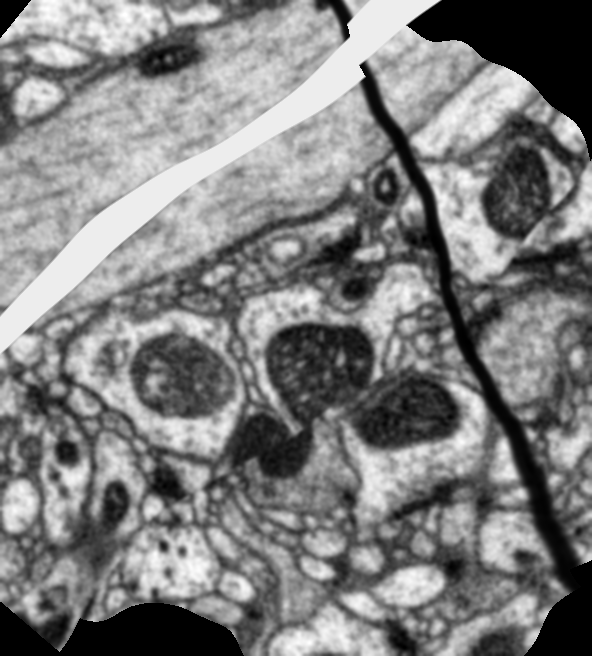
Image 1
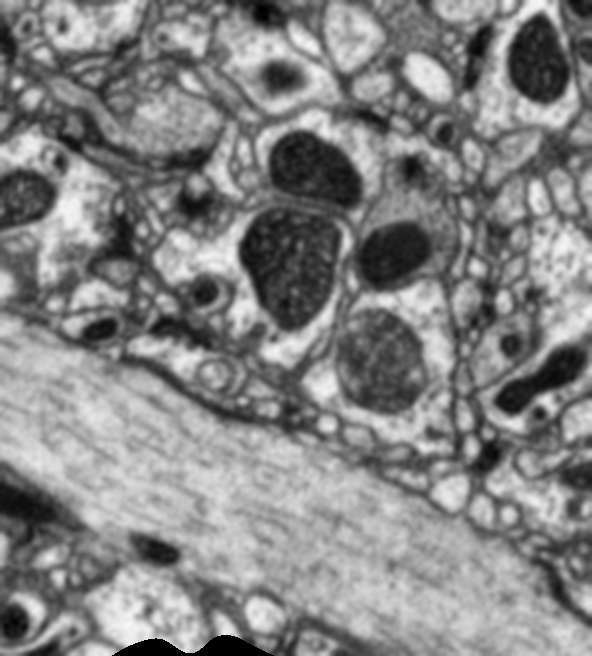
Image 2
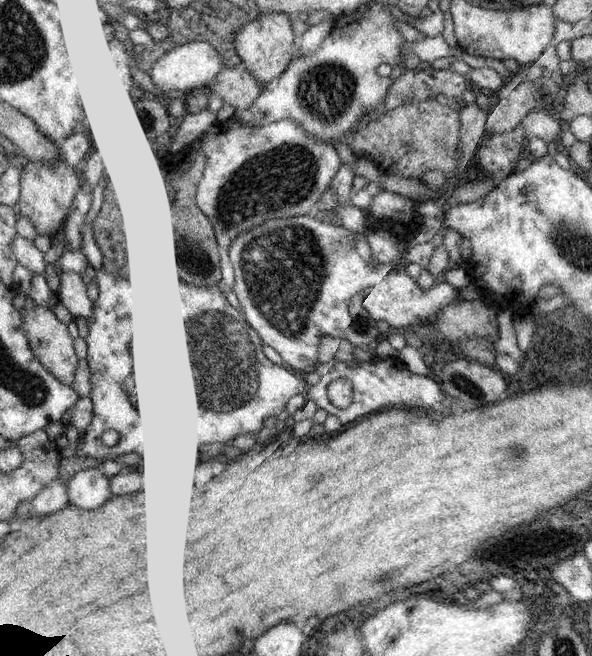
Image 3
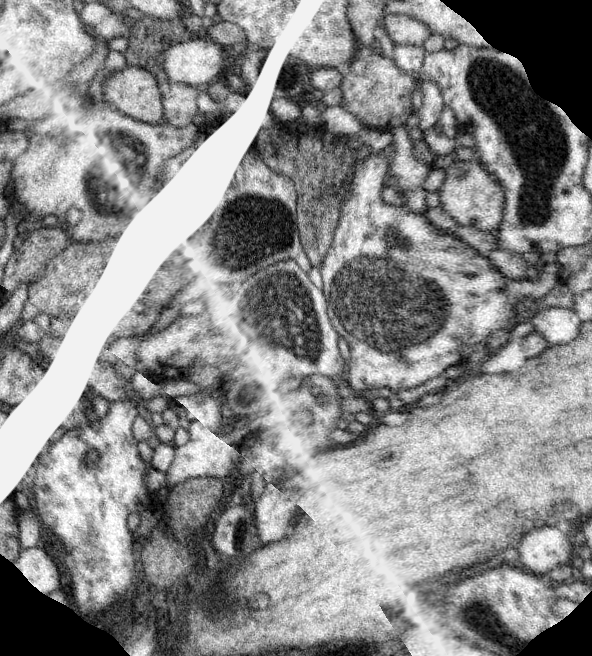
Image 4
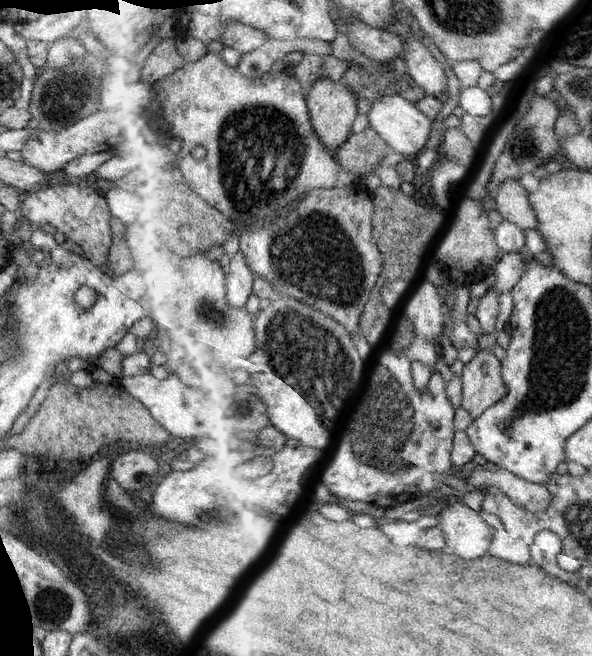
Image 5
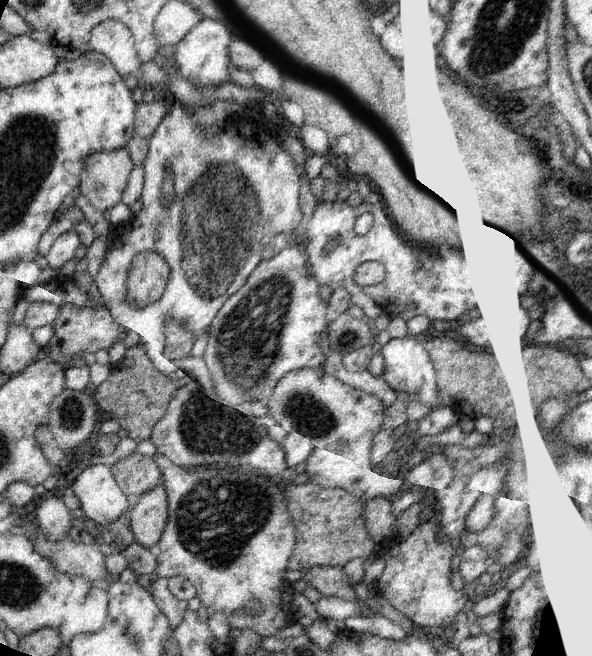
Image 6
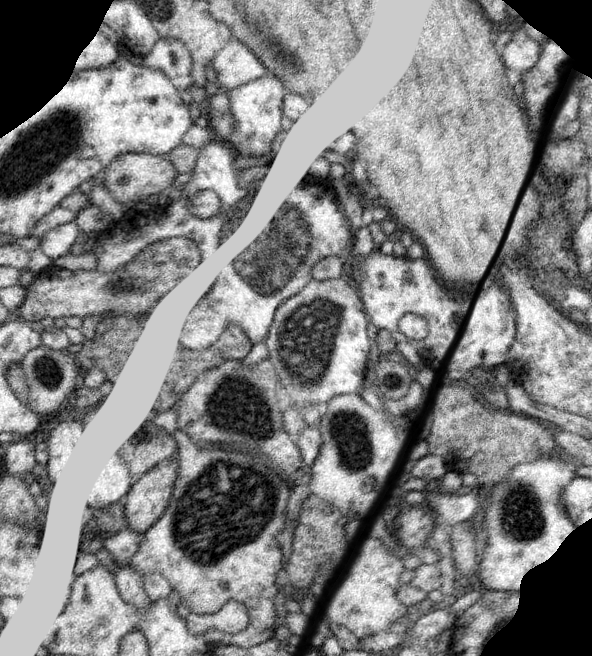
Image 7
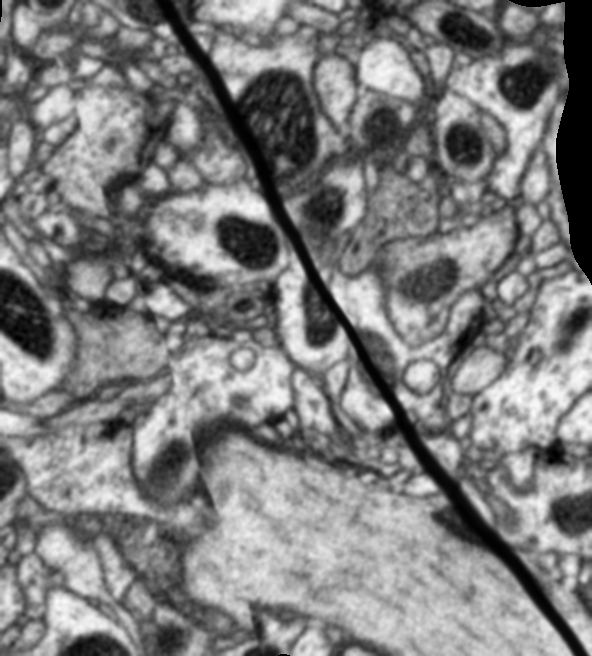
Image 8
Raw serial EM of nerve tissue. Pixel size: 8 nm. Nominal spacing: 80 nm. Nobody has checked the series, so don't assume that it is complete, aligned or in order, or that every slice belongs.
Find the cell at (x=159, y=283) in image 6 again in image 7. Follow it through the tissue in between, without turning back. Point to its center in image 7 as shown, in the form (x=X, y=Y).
(x=59, y=292)

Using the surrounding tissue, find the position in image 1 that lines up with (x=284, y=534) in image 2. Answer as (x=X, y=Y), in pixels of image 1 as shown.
(x=86, y=170)

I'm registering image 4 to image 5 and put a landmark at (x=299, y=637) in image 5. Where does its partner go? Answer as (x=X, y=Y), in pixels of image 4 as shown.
(x=510, y=516)

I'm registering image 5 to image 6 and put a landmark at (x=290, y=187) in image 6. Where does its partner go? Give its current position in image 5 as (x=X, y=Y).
(x=335, y=475)

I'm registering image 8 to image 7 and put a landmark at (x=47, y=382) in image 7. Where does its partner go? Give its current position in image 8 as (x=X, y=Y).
(x=459, y=135)

